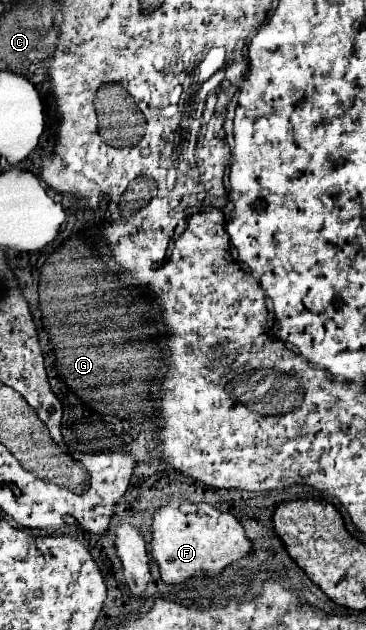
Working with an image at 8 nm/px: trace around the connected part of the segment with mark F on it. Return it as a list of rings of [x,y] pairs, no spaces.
[[[170,499],[168,505],[160,507],[152,515],[152,557],[160,567],[160,575],[164,583],[182,583],[192,575],[218,575],[226,565],[232,561],[238,561],[246,553],[252,551],[252,545],[248,537],[244,535],[244,527],[232,513],[222,513],[214,509],[208,503],[196,503],[196,511],[192,513],[182,513],[180,509],[180,499]]]

